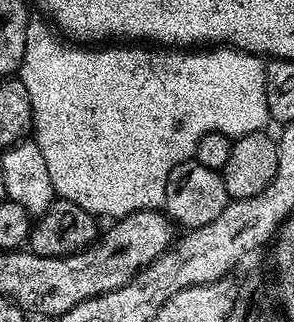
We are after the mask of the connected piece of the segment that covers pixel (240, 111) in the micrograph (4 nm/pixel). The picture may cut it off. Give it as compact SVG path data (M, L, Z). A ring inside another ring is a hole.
M29 22L26 29L26 53L18 77L22 85L26 85L26 93L30 93L34 142L38 145L38 149L42 149L42 157L46 157L46 169L50 169L50 181L57 196L71 203L77 203L91 215L119 217L135 211L155 211L163 208L166 181L170 173L178 165L189 162L195 156L196 143L202 137L206 137L206 133L222 133L233 137L253 135L255 131L264 131L267 123L270 123L264 72L266 63L261 56L254 55L250 51L239 51L237 47L231 45L212 45L207 49L152 49L156 51L147 51L144 48L147 46L144 45L116 45L120 47L73 45L61 38L47 22L44 23Z

